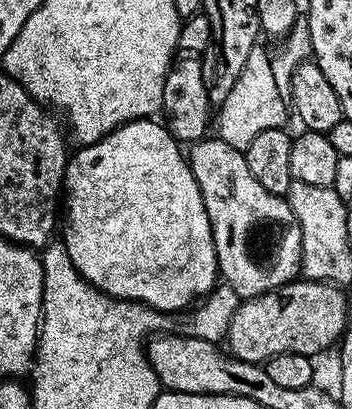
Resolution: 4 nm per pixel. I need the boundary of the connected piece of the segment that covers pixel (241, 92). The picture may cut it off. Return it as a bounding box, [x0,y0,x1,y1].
[215,46,287,150]

